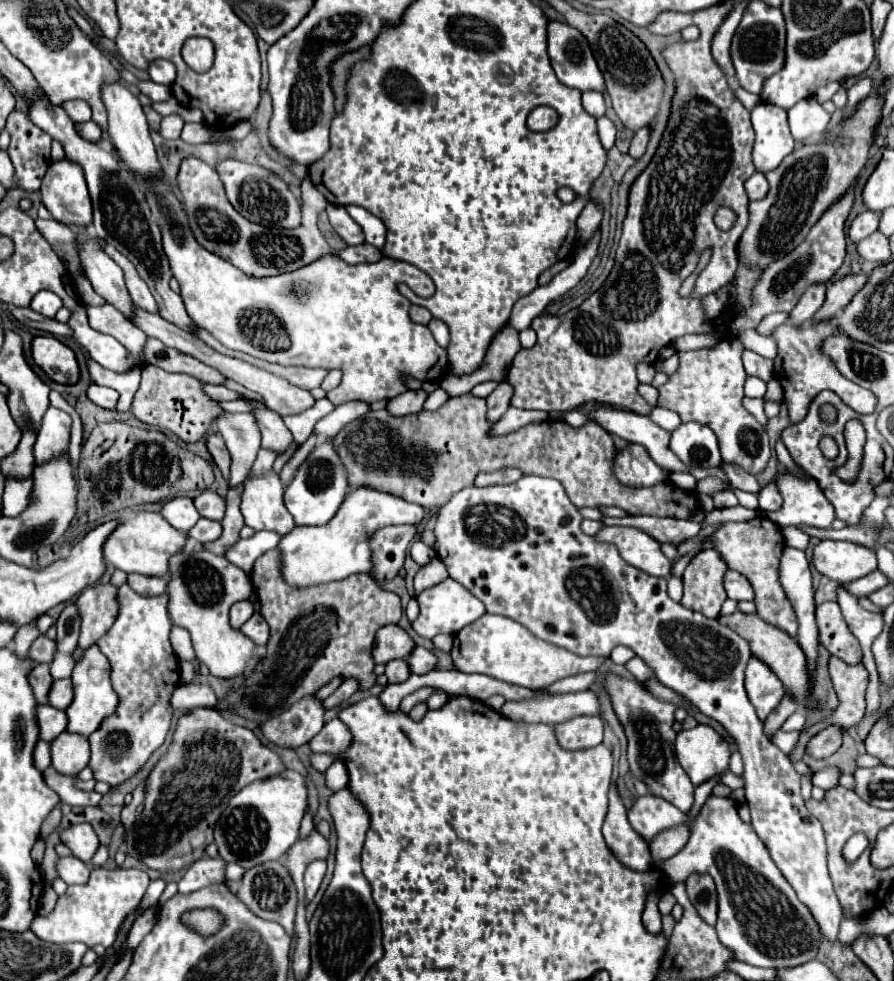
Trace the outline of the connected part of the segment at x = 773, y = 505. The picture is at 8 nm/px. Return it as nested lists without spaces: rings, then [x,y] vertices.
[[[771,482],[769,486],[765,486],[759,492],[759,508],[763,512],[775,512],[775,510],[781,508],[781,496],[779,496],[779,490],[777,490],[775,482]]]

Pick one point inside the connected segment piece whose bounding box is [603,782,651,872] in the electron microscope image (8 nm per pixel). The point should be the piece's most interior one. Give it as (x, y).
(631, 848)

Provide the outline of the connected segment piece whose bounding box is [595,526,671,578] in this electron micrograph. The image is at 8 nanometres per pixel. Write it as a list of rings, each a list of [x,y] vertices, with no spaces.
[[[603,526],[595,534],[595,540],[615,544],[621,558],[627,564],[641,568],[651,576],[661,576],[661,578],[669,576],[671,562],[661,552],[661,544],[643,530],[629,526]]]

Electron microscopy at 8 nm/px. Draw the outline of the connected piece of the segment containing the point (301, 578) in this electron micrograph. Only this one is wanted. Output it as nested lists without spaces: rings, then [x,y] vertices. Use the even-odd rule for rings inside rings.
[[[369,486],[357,488],[347,494],[339,512],[323,526],[295,526],[283,536],[279,548],[283,552],[283,576],[289,584],[311,586],[333,580],[343,580],[357,572],[371,568],[371,538],[373,534],[391,524],[417,524],[425,516],[425,508],[407,502],[387,492],[377,492]]]

